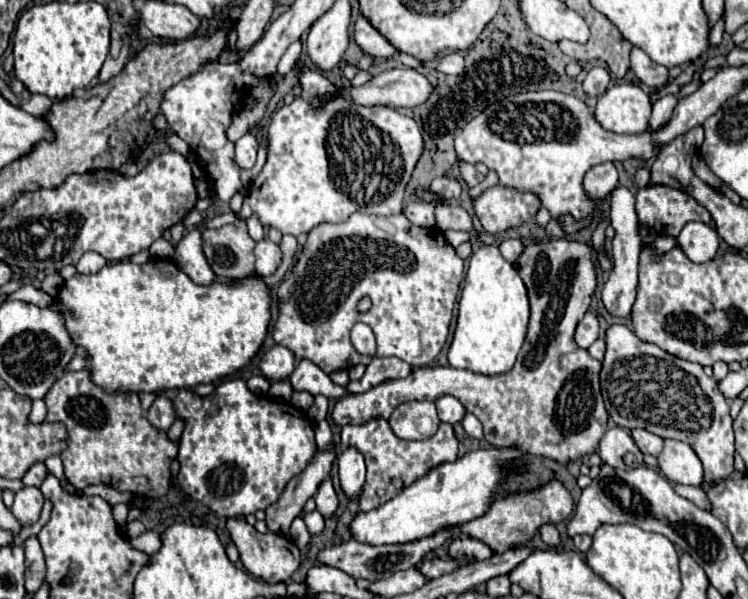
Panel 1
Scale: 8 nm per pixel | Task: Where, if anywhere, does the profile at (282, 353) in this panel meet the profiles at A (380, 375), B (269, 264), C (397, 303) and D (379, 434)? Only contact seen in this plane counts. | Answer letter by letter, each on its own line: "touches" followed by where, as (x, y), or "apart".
A: apart
B: apart
C: touches (288, 349)
D: apart

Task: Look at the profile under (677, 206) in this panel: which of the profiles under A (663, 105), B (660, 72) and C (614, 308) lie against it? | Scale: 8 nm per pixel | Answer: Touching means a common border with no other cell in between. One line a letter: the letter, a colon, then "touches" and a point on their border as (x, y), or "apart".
A: apart
B: apart
C: touches (636, 210)

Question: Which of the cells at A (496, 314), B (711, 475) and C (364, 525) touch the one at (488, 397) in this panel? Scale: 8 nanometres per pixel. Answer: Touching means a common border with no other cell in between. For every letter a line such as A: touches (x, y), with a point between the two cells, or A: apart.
A: touches (524, 338)
B: touches (601, 393)
C: touches (513, 445)

